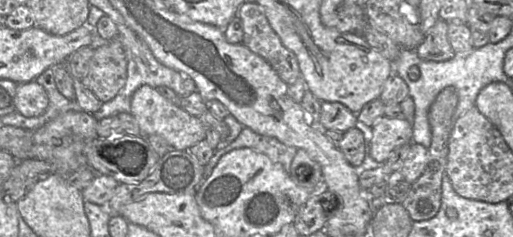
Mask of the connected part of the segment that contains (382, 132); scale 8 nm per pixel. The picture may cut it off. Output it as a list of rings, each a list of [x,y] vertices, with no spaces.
[[[382,116],[368,133],[368,159],[384,163],[395,148],[412,142],[413,128],[405,118]]]

